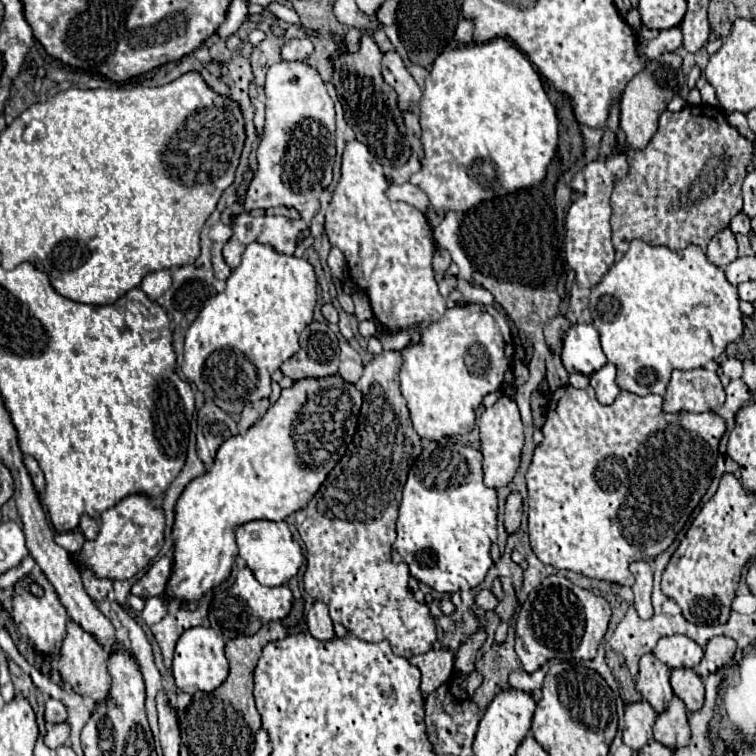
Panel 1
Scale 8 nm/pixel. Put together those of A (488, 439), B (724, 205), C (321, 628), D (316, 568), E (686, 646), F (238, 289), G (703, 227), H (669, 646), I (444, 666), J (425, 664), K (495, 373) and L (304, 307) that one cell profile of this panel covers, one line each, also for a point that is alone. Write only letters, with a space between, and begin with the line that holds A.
A
B G
C
D
E H
F L
I J
K

